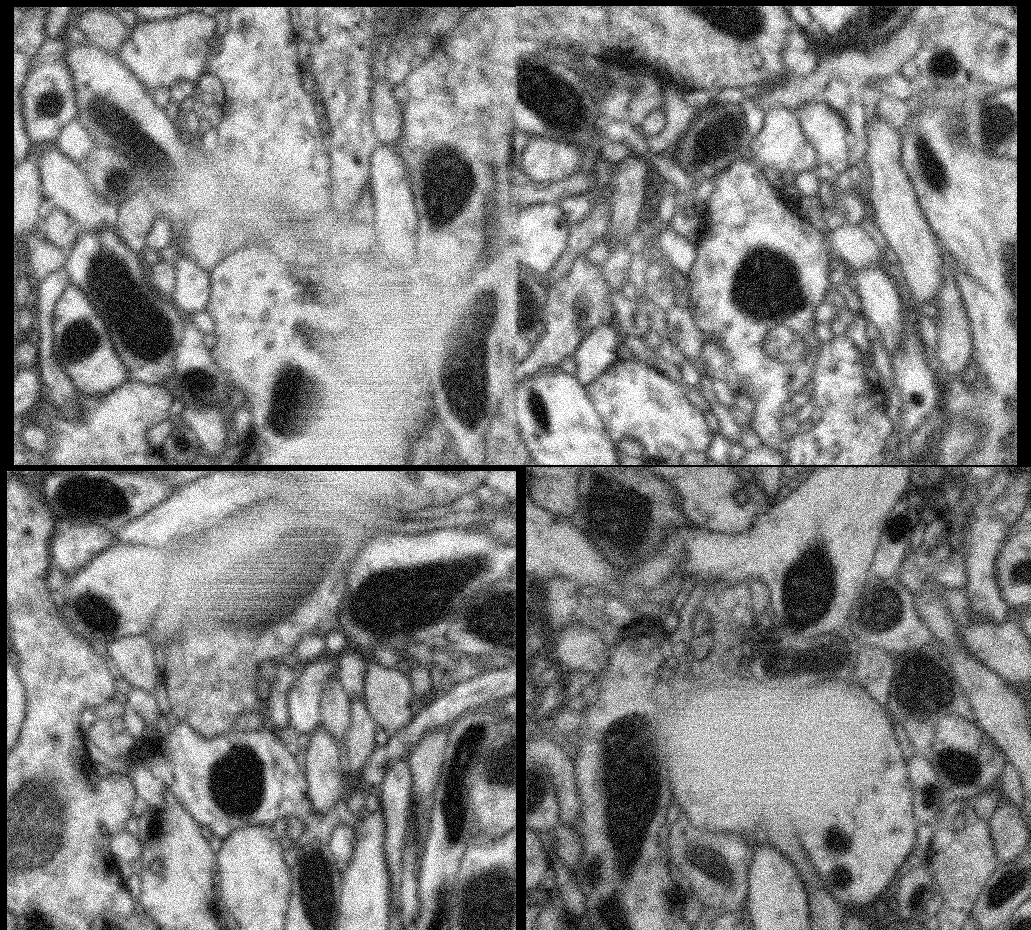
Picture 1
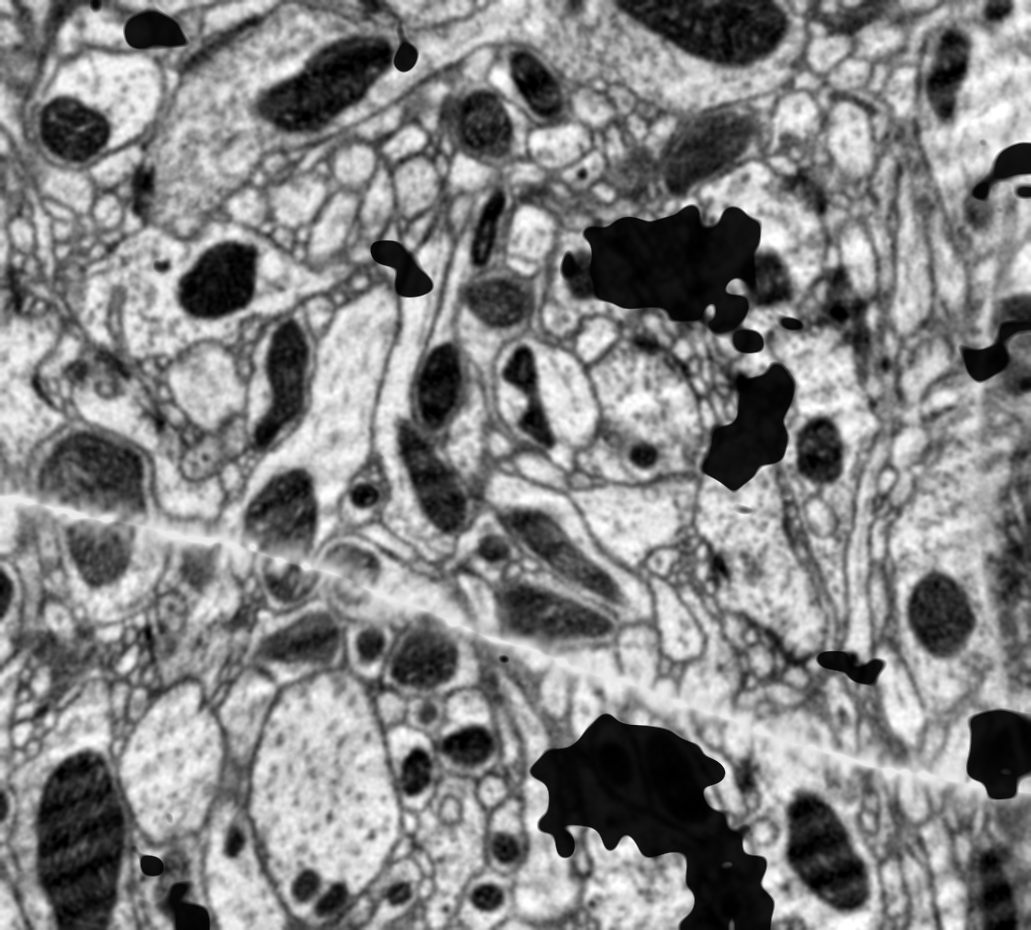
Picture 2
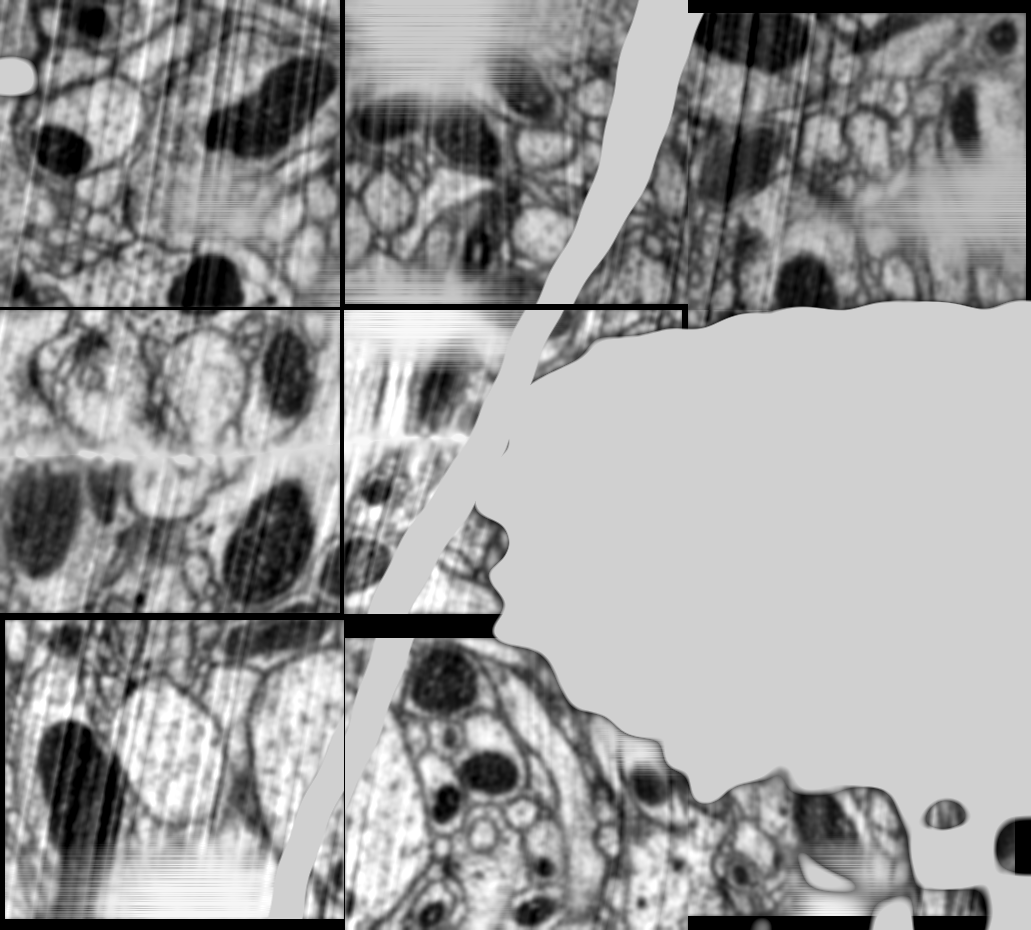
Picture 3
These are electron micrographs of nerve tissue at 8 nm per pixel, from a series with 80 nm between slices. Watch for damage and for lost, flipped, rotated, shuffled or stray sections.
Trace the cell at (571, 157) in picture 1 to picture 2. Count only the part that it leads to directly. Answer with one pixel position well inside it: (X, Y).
(552, 148)

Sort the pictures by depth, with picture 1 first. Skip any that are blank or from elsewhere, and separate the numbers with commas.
1, 3, 2

